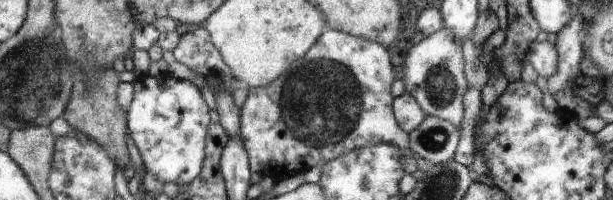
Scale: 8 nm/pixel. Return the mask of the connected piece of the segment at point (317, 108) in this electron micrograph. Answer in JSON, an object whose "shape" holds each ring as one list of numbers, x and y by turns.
{"shape":[[327,27,327,28,326,28,326,29,324,29,324,31,323,31,323,35,322,35,322,36,321,36,321,37,320,37,320,39,318,39,318,41,317,41,317,42,316,42,316,43,315,43,315,45,314,45,314,46,312,46,312,47,311,47,311,49,310,49,310,50,308,50,308,51,307,51,307,53,306,53,306,55,305,55,305,57,304,57,304,58,300,58,300,59,299,59,299,60,297,60,297,61,296,61,296,62,295,62,295,63,292,63,292,66,291,66,291,67,290,67,290,69,288,69,288,71,284,71,284,75,282,75,282,74,280,74,280,75,279,75,279,77,278,77,278,78,276,78,276,79,275,79,275,81,274,81,274,82,272,82,272,83,269,83,269,84,268,84,268,85,267,85,267,86,264,86,264,87,257,87,257,88,250,88,250,89,249,89,249,95,248,95,248,97,247,97,247,99,246,99,246,101,245,101,245,103,244,103,244,105,243,105,243,106,242,106,242,108,241,108,241,110,240,110,240,115,239,115,239,116,240,116,240,121,241,121,241,126,240,126,240,129,239,129,239,136,240,136,240,137,241,137,241,140,242,140,242,141,243,141,243,144,244,144,244,147,245,147,245,148,246,148,246,151,247,151,247,154,248,154,248,157,249,157,249,168,250,168,250,171,251,171,251,172,254,172,254,171,256,171,256,173,260,173,260,175,262,175,262,176,264,176,264,177,266,177,266,176,270,176,270,177,272,177,272,178,273,178,273,179,274,179,274,181,275,181,275,182,276,182,276,181,279,181,279,180,283,180,283,179,290,179,290,178,291,178,291,177,292,177,292,176,293,176,293,175,300,175,300,174,301,174,301,173,302,173,302,175,303,175,303,174,304,174,304,172,307,172,307,171,312,171,312,167,320,167,320,165,322,165,322,166,323,166,323,165,324,165,324,164,325,164,325,163,328,163,328,162,331,162,331,161,332,161,332,160,333,160,333,159,334,159,334,158,338,158,338,157,340,157,340,156,341,156,341,155,342,155,342,154,346,154,346,153,348,153,348,152,349,152,349,151,352,151,352,150,355,150,355,149,358,149,358,148,365,148,365,147,370,147,370,146,375,146,375,145,376,145,376,144,380,144,380,143,384,143,384,144,392,144,392,145,395,145,395,146,396,146,396,147,397,147,397,148,400,148,400,149,402,149,402,151,403,151,403,150,405,150,405,149,408,149,408,150,409,150,409,154,411,154,411,153,410,153,410,149,409,149,409,133,406,133,406,132,405,132,405,131,404,131,404,130,403,130,403,129,402,129,402,128,401,128,401,127,400,127,400,126,399,126,399,125,398,125,398,122,397,122,397,121,396,121,396,119,394,119,394,115,392,115,392,95,390,95,390,87,392,87,392,83,394,83,394,71,392,71,392,63,390,63,390,57,388,57,388,53,386,53,386,48,385,48,385,47,384,47,384,46,383,46,383,45,382,45,382,44,379,44,379,43,376,43,376,42,372,42,372,41,370,41,370,40,365,40,365,39,364,39,364,38,360,38,360,37,358,37,358,36,353,36,353,35,350,35,350,34,348,34,348,33,346,33,346,32,343,32,343,31,340,31,340,30,331,30,331,29,330,29,330,28,329,28,329,27]]}

